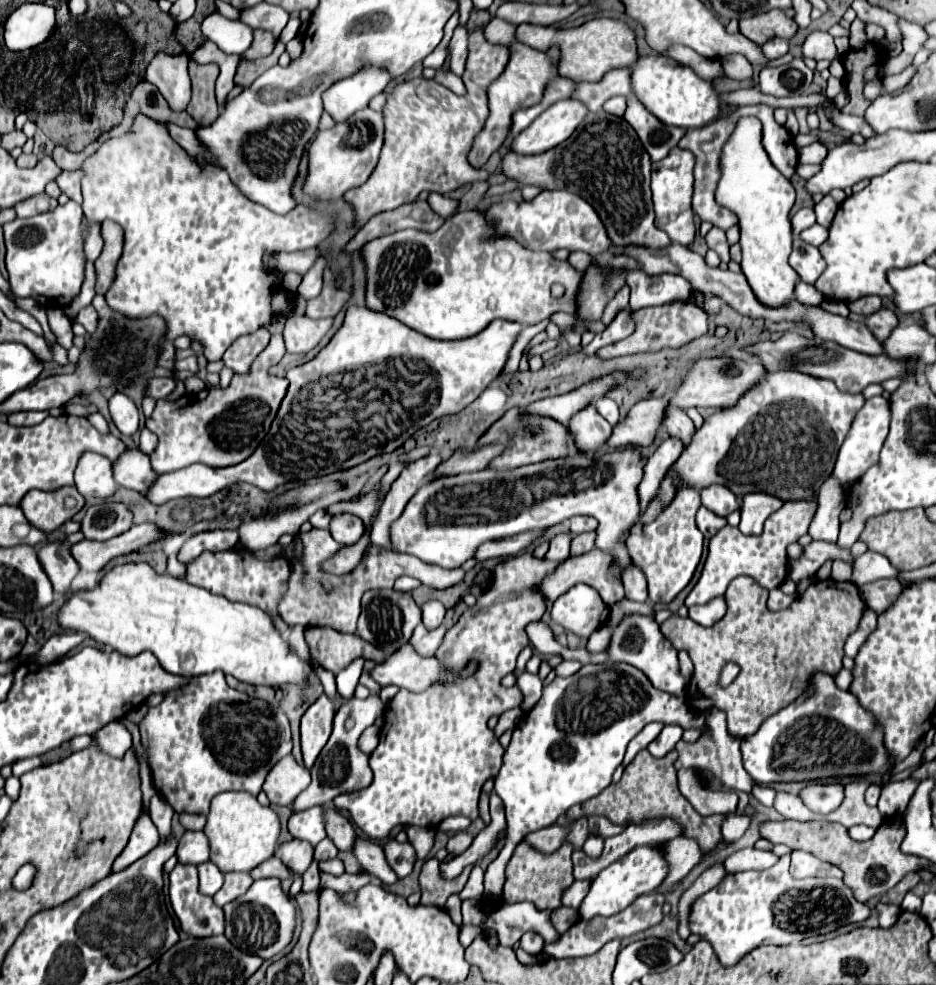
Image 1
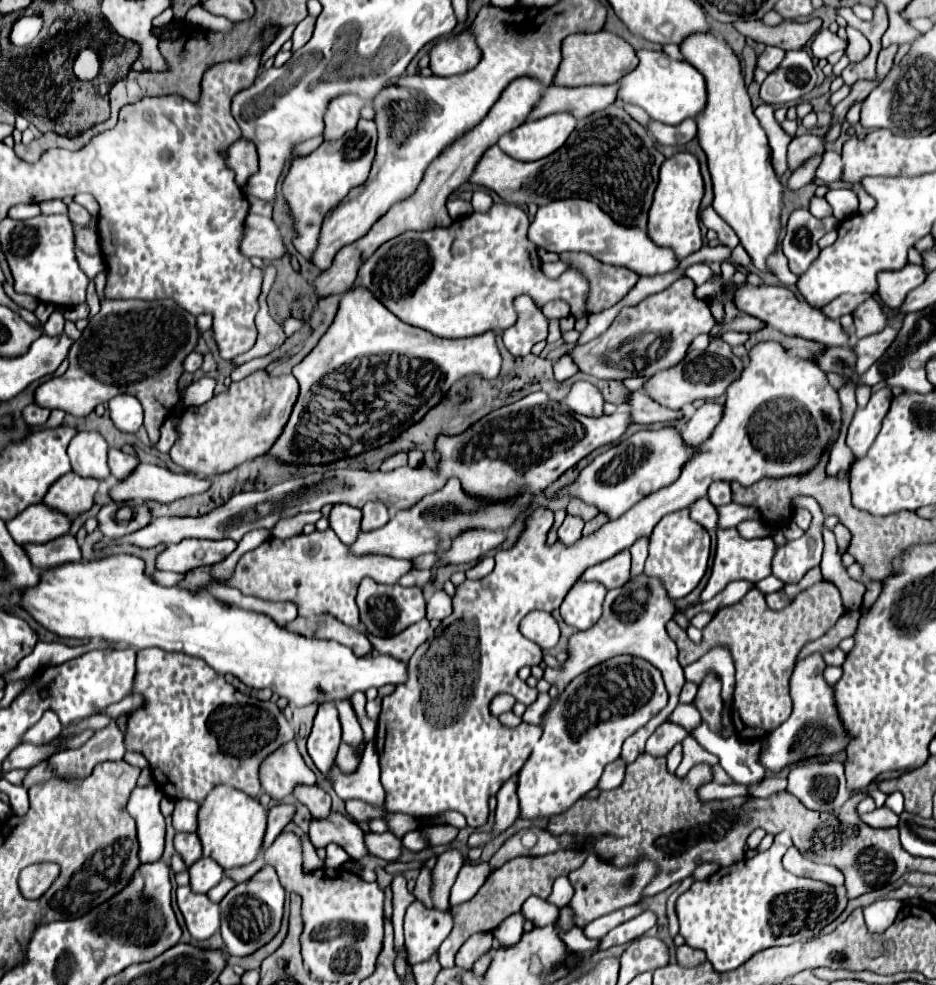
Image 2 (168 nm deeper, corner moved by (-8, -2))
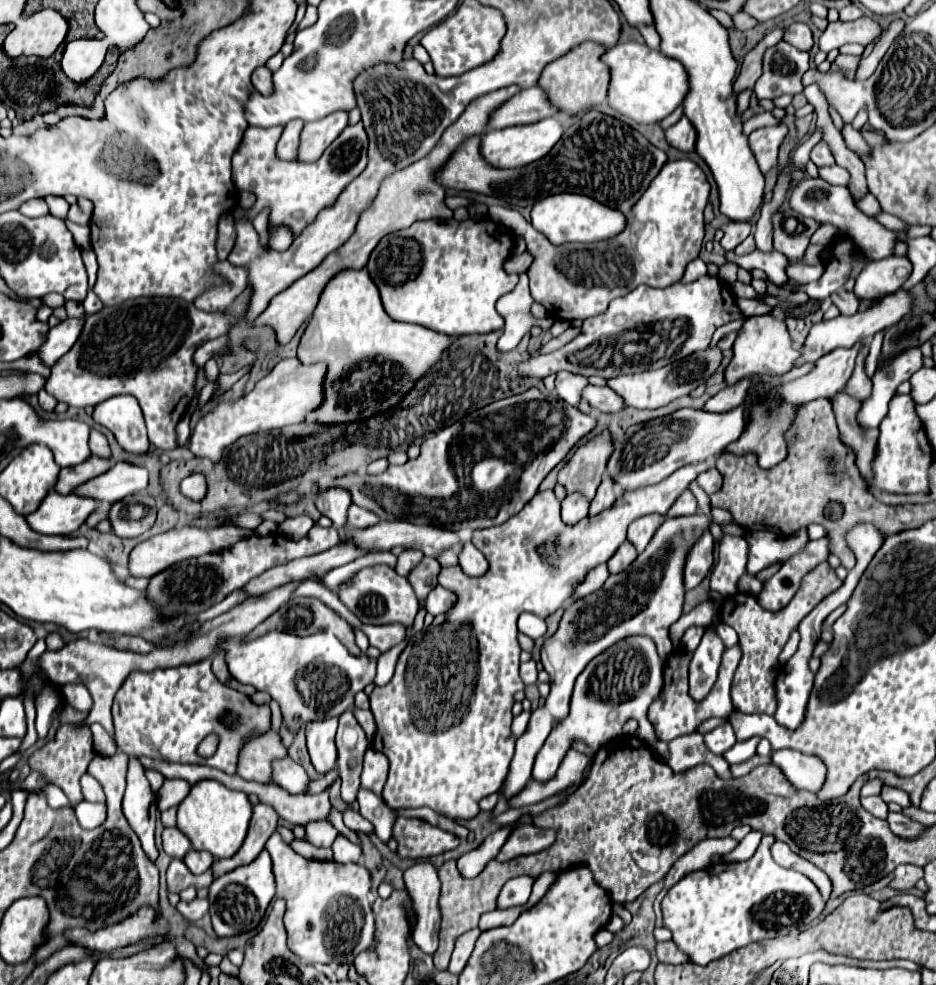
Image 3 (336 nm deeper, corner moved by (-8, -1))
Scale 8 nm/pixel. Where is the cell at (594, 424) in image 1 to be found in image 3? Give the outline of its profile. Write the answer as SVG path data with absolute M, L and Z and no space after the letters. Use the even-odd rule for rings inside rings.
M560 371L556 377L556 391L560 399L564 399L568 405L578 407L582 401L582 391L588 385L588 379L582 375L572 375L568 371Z

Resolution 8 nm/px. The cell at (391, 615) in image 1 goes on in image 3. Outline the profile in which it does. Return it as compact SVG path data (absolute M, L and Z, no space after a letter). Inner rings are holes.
M374 565L358 571L356 583L352 583L352 587L344 587L344 591L340 591L338 597L362 623L368 623L368 625L402 623L406 627L412 627L414 617L418 613L418 597L412 585L408 583L408 579L400 577L388 565Z

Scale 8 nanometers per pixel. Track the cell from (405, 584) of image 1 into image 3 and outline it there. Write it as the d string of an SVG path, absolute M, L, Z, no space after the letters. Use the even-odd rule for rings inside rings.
M406 549L402 555L398 555L398 565L396 565L396 573L402 577L408 577L410 571L422 561L422 551L416 549Z

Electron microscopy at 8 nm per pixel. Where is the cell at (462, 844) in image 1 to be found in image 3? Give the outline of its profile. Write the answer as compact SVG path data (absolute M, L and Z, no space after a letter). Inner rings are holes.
M430 861L416 863L404 871L404 881L414 901L414 913L418 917L418 927L412 933L412 939L420 947L420 951L434 955L438 949L442 923L442 913L438 905L442 883L438 877L438 869Z

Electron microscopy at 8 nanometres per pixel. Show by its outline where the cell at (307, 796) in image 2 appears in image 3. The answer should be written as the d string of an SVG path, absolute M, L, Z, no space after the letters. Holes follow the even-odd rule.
M290 757L274 763L274 783L292 795L306 795L310 787L310 777L302 765L294 763Z

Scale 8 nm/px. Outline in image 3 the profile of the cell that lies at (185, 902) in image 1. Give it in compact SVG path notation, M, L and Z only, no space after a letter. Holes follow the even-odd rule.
M194 899L194 901L188 901L188 903L184 903L184 901L180 901L178 905L176 905L176 909L188 919L188 921L198 921L198 919L202 919L206 913L208 913L208 909L210 909L210 901L208 899Z

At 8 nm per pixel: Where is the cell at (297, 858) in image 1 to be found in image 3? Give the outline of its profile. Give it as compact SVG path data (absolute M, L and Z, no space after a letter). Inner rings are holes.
M278 833L268 839L266 851L274 865L276 895L286 899L284 925L288 931L288 947L302 963L328 965L336 951L346 957L346 963L352 963L362 951L376 947L376 919L368 903L372 875L364 865L304 859ZM328 907L332 907L332 915L328 915Z

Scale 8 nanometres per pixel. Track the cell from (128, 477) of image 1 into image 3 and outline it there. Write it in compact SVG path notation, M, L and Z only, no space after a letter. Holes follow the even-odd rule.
M92 429L90 447L92 447L92 453L94 453L94 455L98 455L98 457L102 457L102 459L112 459L112 451L110 451L110 445L108 445L106 437L104 437L100 431L96 431L96 429Z

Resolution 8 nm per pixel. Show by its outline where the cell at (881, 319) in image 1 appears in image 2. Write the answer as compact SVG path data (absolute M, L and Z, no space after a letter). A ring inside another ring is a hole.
M868 298L860 306L856 306L852 318L854 318L854 334L858 338L876 334L888 326L888 316L882 312L880 304L874 298Z

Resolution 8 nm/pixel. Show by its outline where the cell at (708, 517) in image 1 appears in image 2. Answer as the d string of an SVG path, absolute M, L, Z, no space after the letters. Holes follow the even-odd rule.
M708 498L696 500L696 504L690 506L690 514L692 514L692 520L696 520L706 530L714 530L716 528L718 514L716 514L716 508L710 504Z

